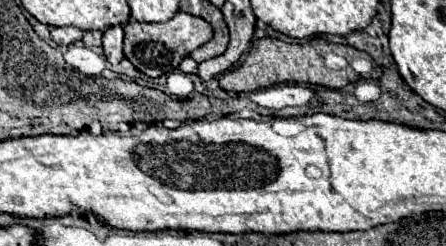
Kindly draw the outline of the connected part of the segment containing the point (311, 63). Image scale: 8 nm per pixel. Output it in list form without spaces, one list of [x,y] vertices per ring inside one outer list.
[[[260,38],[254,40],[252,50],[248,54],[248,58],[244,60],[244,64],[236,70],[230,70],[226,74],[220,76],[220,88],[222,90],[232,90],[232,92],[256,92],[260,88],[270,88],[276,84],[316,84],[316,86],[326,86],[326,88],[344,88],[350,82],[358,82],[362,80],[362,74],[358,74],[352,66],[344,68],[344,70],[330,70],[324,64],[324,56],[328,52],[336,52],[340,56],[344,56],[348,62],[352,62],[354,58],[360,58],[362,52],[350,48],[350,46],[342,46],[342,44],[332,44],[326,42],[322,38],[312,38],[304,44],[288,44],[276,38]]]

